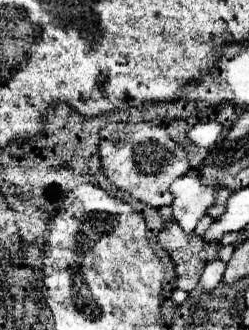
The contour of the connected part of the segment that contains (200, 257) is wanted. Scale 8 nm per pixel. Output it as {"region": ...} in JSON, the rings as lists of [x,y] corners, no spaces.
{"region":[[[178,222],[168,224],[158,234],[160,244],[170,252],[176,272],[178,272],[178,288],[190,292],[196,288],[196,282],[206,268],[208,262],[218,258],[220,244],[206,244],[202,236],[196,232],[182,232],[182,226]]]}

